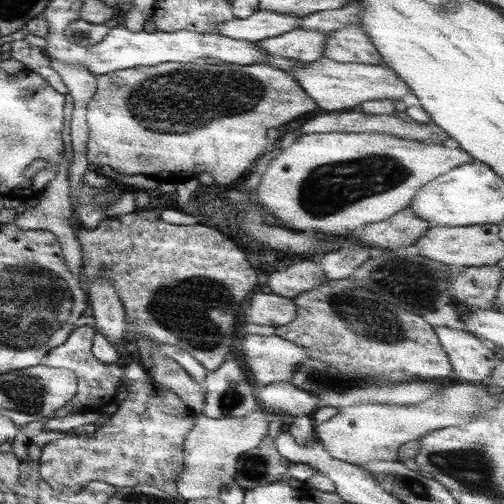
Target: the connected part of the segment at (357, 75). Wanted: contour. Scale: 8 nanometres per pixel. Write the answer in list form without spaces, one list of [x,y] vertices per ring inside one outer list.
[[[322,57],[320,60],[315,60],[310,63],[301,63],[295,66],[288,72],[295,78],[295,81],[300,83],[300,88],[304,90],[304,94],[308,94],[313,102],[319,108],[324,110],[344,110],[344,108],[356,108],[366,101],[371,100],[391,100],[402,101],[402,97],[410,94],[410,88],[405,84],[391,68],[382,67],[381,65],[371,65],[368,63],[353,63],[353,62],[336,62],[329,58]]]

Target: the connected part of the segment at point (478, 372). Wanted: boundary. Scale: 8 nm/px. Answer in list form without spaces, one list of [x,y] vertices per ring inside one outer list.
[[[435,326],[441,347],[446,351],[452,367],[452,377],[455,382],[486,383],[492,369],[500,362],[496,353],[480,340],[474,333],[464,329],[453,329],[447,326]]]

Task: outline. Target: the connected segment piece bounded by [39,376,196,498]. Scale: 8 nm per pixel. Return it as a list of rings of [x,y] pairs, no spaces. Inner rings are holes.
[[[148,377],[143,381],[123,379],[127,397],[114,408],[109,419],[101,420],[94,434],[87,436],[62,434],[42,448],[39,458],[39,477],[60,495],[79,493],[88,482],[102,481],[117,487],[148,484],[174,498],[178,495],[177,480],[184,467],[182,447],[196,422],[195,412],[164,385]]]

